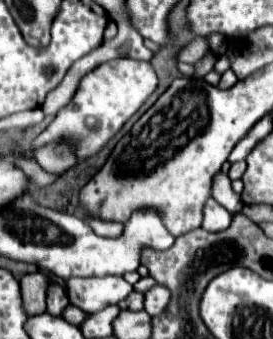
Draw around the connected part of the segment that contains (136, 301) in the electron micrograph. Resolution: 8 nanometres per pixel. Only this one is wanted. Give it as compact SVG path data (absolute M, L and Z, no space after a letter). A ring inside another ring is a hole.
M133 290L125 300L119 302L119 308L121 308L121 310L123 310L123 308L125 308L125 310L141 310L143 304L145 304L145 296L143 296L141 292L135 292L135 290Z

